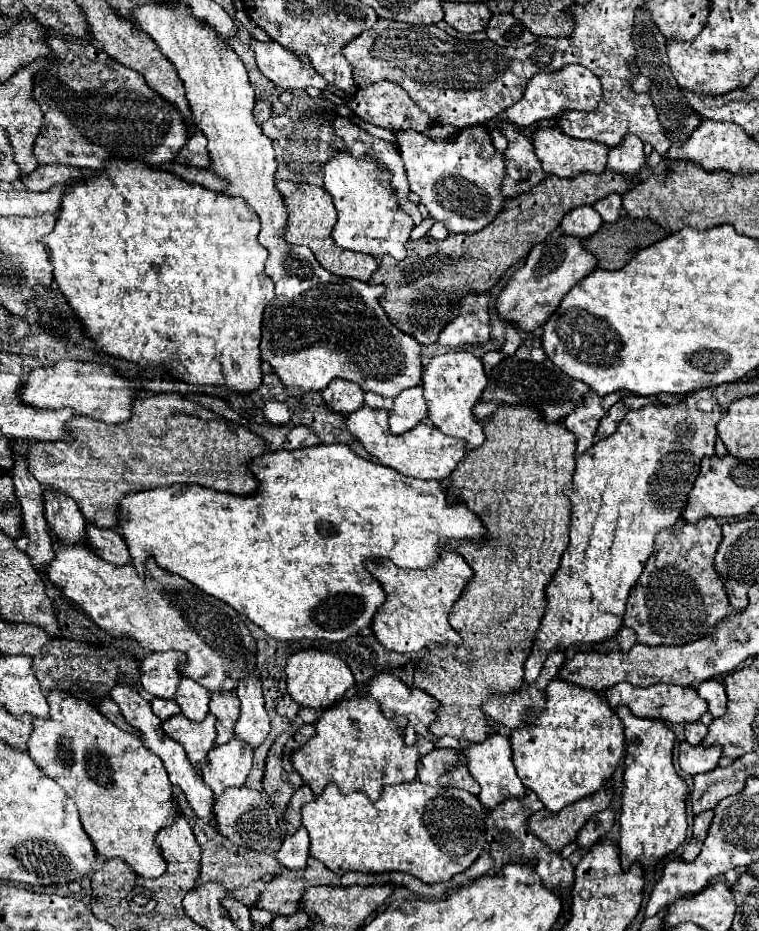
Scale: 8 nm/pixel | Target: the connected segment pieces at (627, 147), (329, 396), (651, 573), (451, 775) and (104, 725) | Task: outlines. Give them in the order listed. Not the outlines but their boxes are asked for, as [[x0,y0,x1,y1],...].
[[608,135,644,175],[322,377,364,413],[624,517,730,643],[418,749,480,795],[28,689,178,879]]

